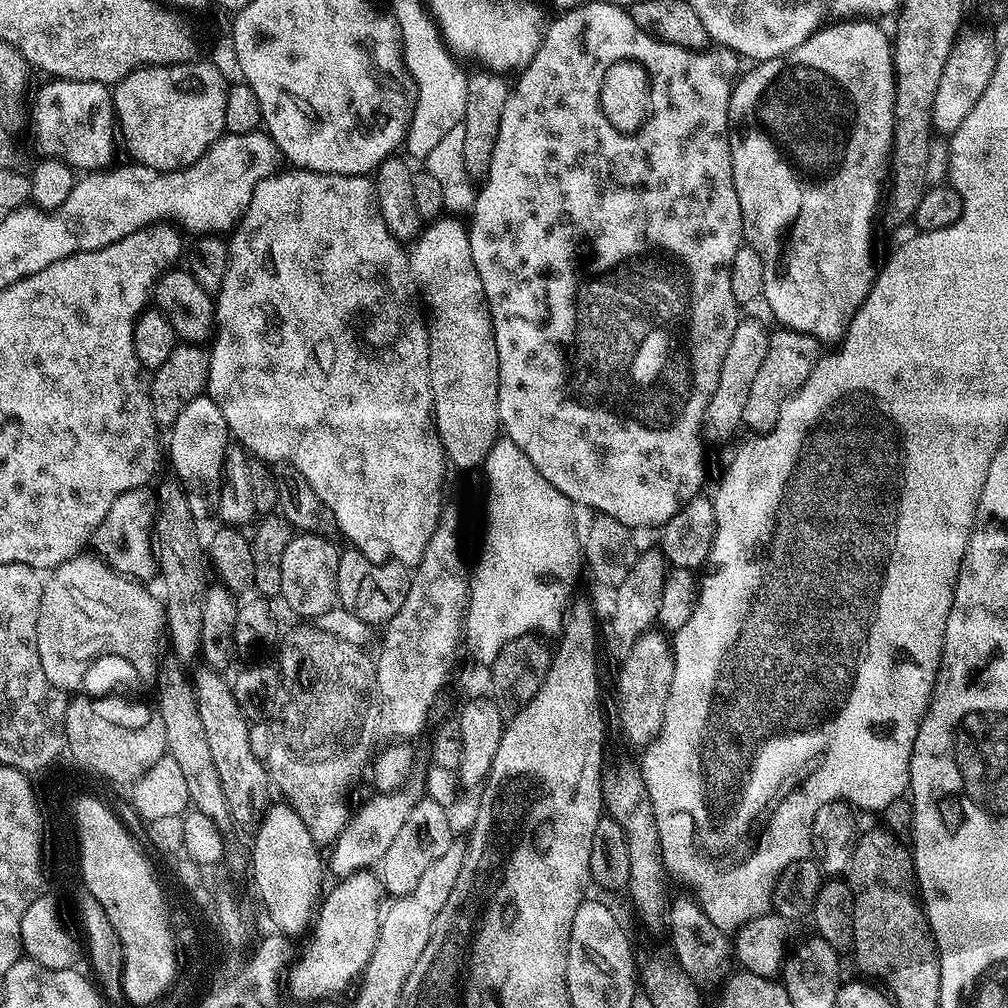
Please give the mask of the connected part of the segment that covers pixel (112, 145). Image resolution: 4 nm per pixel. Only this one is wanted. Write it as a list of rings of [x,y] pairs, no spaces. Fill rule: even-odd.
[[[52,78],[47,81],[49,84],[41,90],[36,96],[36,105],[30,108],[30,124],[36,127],[36,144],[44,151],[43,155],[48,158],[55,158],[76,170],[104,170],[113,163],[112,155],[116,152],[116,144],[118,148],[118,121],[116,119],[116,107],[112,104],[113,89],[107,84],[100,84],[96,80],[94,82],[86,82],[85,80],[65,80],[63,78]]]

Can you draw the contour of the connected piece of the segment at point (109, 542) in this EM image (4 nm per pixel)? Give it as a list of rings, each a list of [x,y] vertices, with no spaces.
[[[151,487],[135,488],[118,498],[114,498],[114,506],[106,510],[106,518],[96,527],[94,537],[95,551],[102,554],[103,559],[123,576],[131,576],[141,582],[155,581],[158,576],[158,565],[154,551],[154,525],[158,513],[158,496],[151,492]]]

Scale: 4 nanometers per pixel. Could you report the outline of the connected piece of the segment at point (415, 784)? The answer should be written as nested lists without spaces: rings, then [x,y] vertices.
[[[420,768],[413,769],[411,776],[407,778],[404,785],[393,793],[373,793],[357,811],[351,813],[342,834],[332,845],[330,858],[328,857],[329,871],[334,876],[344,879],[348,875],[358,871],[379,865],[379,862],[387,847],[392,846],[394,838],[402,828],[406,818],[413,809],[423,801],[425,797],[425,771]]]

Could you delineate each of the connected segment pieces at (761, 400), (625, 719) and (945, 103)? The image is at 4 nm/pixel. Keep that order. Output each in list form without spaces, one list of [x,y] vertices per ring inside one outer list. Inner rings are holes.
[[[783,326],[777,327],[768,338],[766,358],[762,358],[762,366],[750,386],[750,398],[746,398],[743,427],[749,428],[749,433],[763,434],[769,432],[778,422],[778,414],[782,406],[810,378],[810,370],[820,360],[822,355],[821,341],[810,334],[795,332]]]
[[[649,630],[641,633],[624,654],[616,676],[616,716],[629,742],[644,746],[659,732],[660,719],[664,716],[670,682],[674,678],[672,646],[663,631]]]
[[[965,27],[957,36],[954,46],[950,50],[950,58],[946,58],[946,67],[942,69],[942,78],[938,78],[938,94],[934,94],[934,106],[932,107],[932,127],[937,133],[945,132],[951,134],[958,130],[958,126],[962,126],[962,122],[966,118],[966,114],[970,114],[970,110],[974,110],[974,102],[978,102],[978,98],[982,98],[982,90],[986,90],[986,86],[994,83],[994,75],[996,72],[996,40],[988,32],[983,32],[980,28]]]

